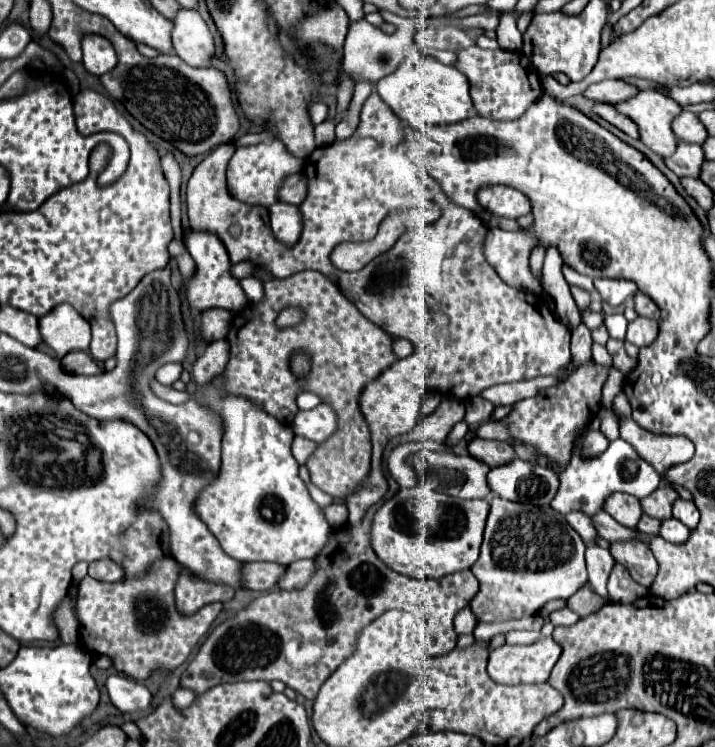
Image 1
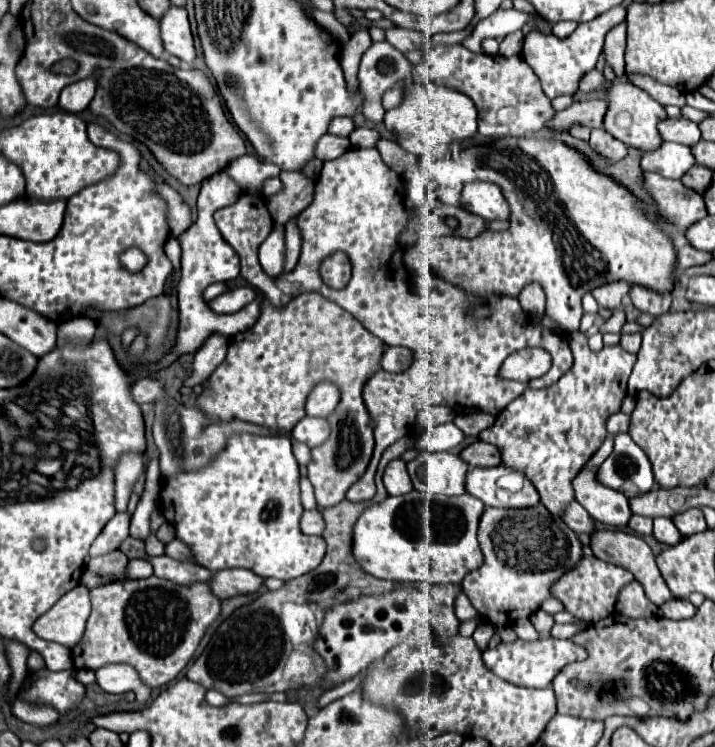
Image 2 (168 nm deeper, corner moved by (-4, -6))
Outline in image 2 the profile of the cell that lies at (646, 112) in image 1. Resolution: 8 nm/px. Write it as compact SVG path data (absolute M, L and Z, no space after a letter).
M614 85L608 93L608 113L604 117L604 129L626 143L628 147L636 147L642 151L654 151L660 147L662 139L658 133L660 119L668 119L666 109L654 101L646 91L634 87L634 85Z

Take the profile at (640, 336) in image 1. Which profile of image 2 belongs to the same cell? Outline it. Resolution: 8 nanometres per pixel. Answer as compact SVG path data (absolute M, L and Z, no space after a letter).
M642 333L622 335L622 339L620 339L620 347L630 351L630 353L638 353L640 351L640 343L642 343Z

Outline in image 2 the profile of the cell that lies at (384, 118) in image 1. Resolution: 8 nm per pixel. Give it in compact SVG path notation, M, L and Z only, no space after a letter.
M442 45L434 47L426 53L424 61L416 67L416 73L406 79L404 83L396 83L390 91L384 93L382 103L400 103L402 89L406 83L420 79L426 83L446 85L464 95L468 95L476 109L478 109L478 133L482 137L522 137L540 131L554 115L552 101L544 95L540 87L540 79L524 59L518 55L504 57L504 55L486 55L486 53L472 53L464 45Z

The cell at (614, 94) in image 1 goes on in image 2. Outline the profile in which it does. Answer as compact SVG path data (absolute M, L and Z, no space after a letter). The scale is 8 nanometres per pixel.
M580 101L572 103L568 109L554 115L554 119L548 123L552 129L570 129L572 123L582 123L592 127L602 127L604 115L608 109L608 101Z

